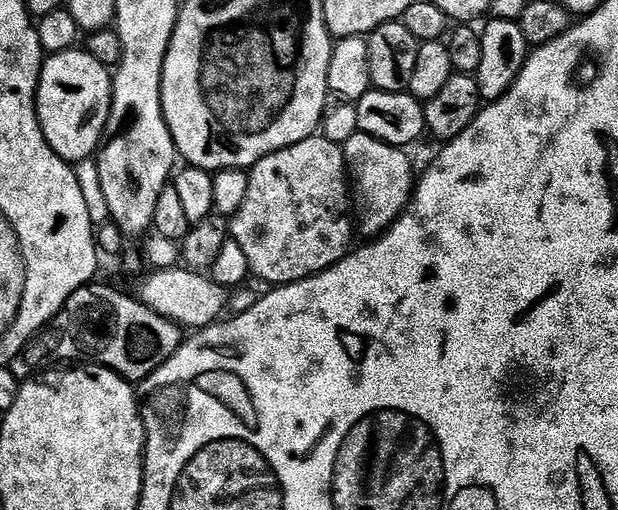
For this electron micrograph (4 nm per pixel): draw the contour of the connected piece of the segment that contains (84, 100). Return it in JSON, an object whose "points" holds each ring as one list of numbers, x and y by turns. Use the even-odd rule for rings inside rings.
{"points":[[87,50,76,51,51,53,40,68,40,85,36,91,36,113,42,134,48,145,73,166,81,160,95,157,105,139,108,115,112,109,113,78,113,73,102,62,98,62,98,58,91,56]]}

